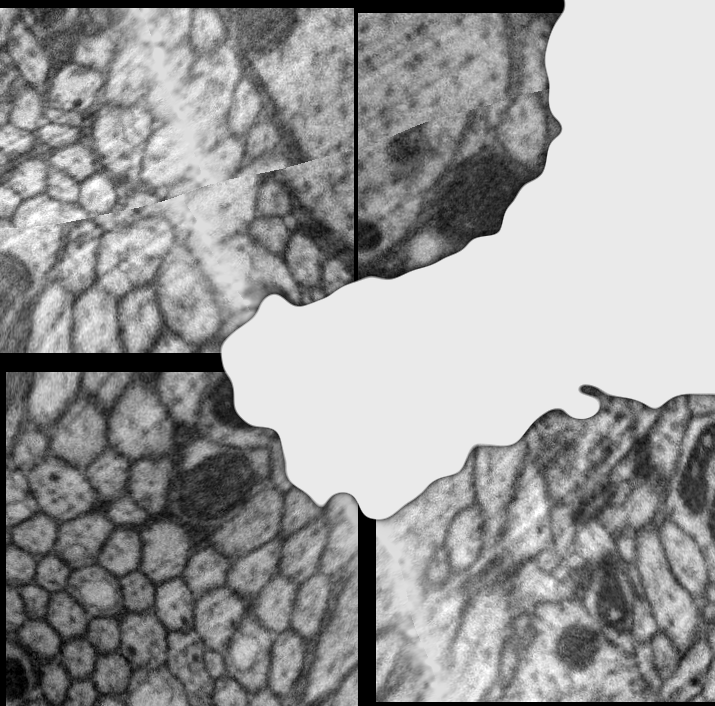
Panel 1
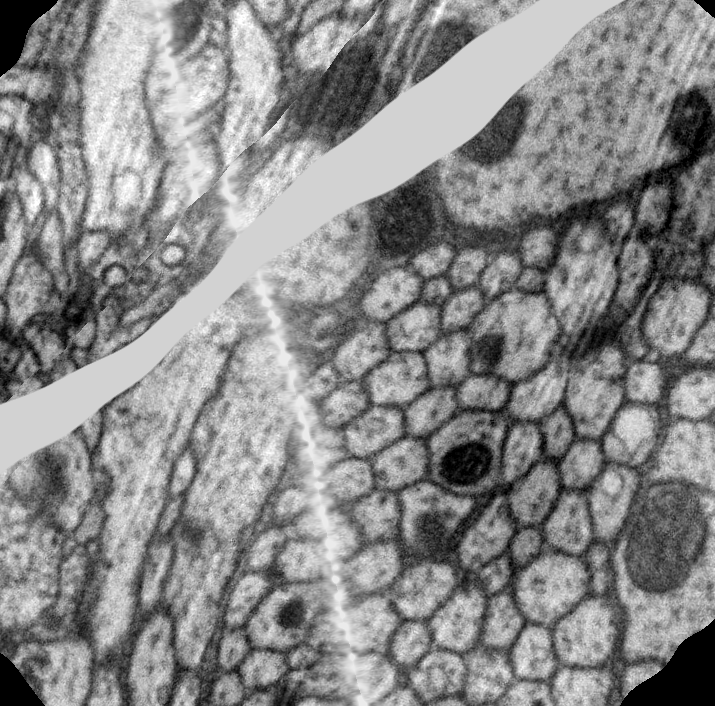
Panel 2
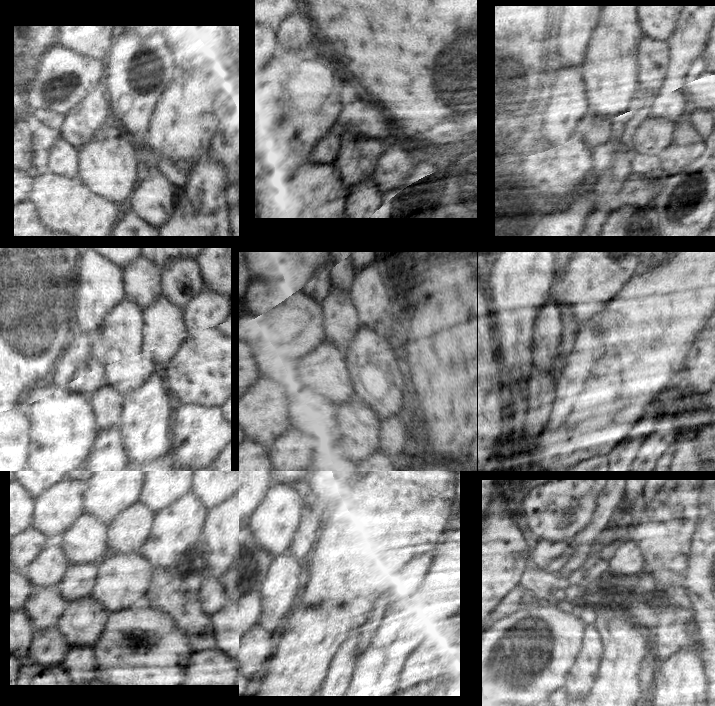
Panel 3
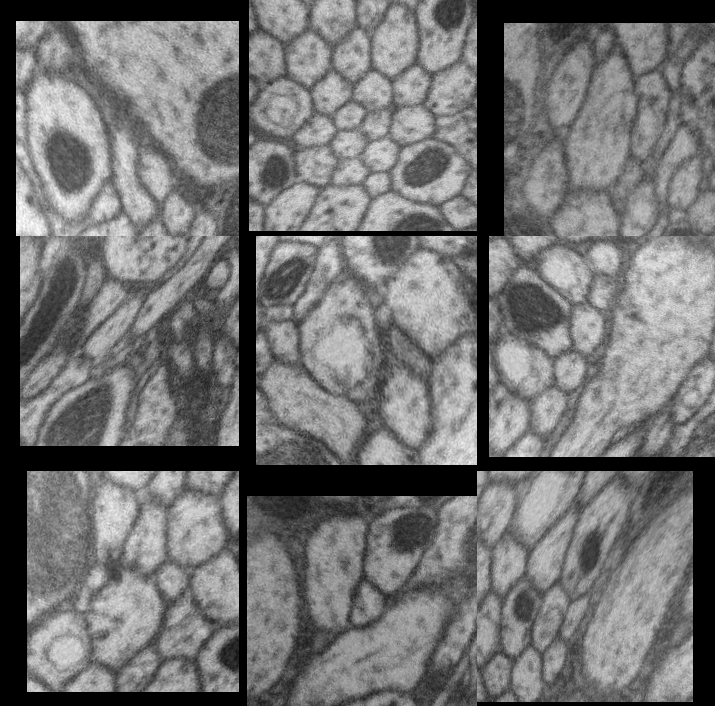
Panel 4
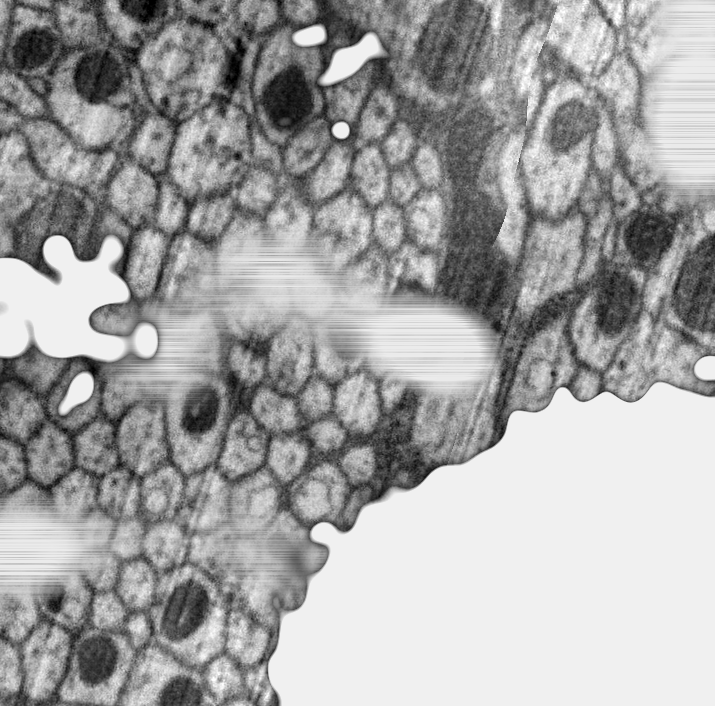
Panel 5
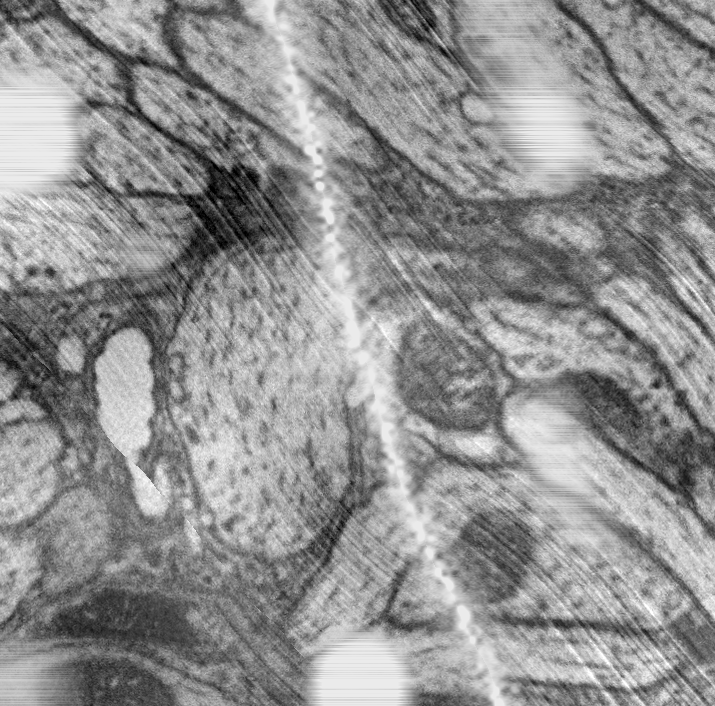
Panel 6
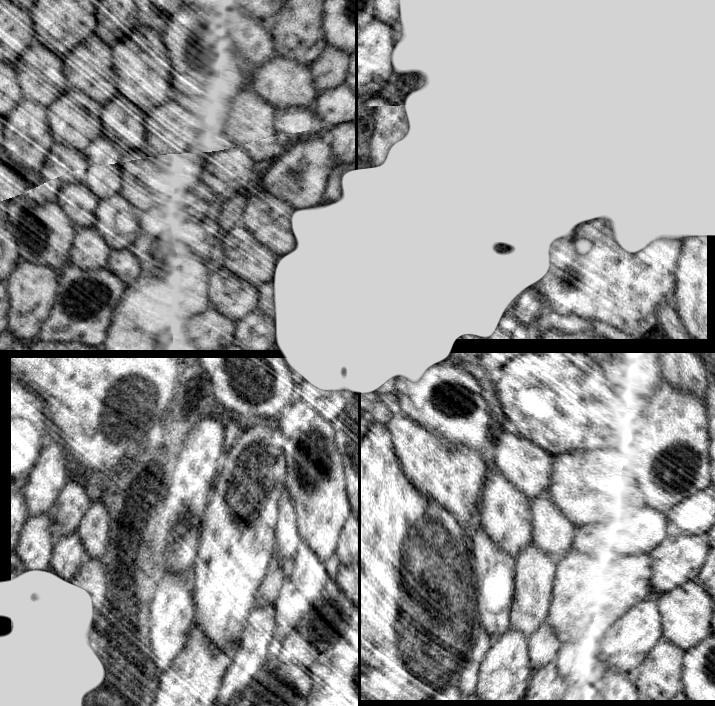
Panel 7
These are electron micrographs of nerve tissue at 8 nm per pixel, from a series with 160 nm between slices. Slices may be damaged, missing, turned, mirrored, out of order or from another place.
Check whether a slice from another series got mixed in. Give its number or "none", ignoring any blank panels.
6

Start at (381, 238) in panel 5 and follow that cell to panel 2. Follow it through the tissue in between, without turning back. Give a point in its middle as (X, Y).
(412, 331)

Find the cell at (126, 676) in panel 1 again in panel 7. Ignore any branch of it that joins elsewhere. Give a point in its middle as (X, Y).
(116, 225)

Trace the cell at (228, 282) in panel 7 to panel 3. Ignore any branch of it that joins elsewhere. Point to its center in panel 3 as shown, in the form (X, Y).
(212, 677)

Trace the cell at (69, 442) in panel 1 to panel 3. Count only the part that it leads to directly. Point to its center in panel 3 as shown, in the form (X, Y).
(123, 329)

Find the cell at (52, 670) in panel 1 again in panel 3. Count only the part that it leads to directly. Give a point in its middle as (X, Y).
(16, 635)

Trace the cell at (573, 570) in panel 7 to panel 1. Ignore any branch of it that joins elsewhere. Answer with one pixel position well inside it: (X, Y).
(140, 432)

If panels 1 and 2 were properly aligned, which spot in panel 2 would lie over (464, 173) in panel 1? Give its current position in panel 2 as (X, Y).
(387, 55)

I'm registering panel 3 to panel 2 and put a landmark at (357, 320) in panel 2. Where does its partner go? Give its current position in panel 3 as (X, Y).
(390, 373)

